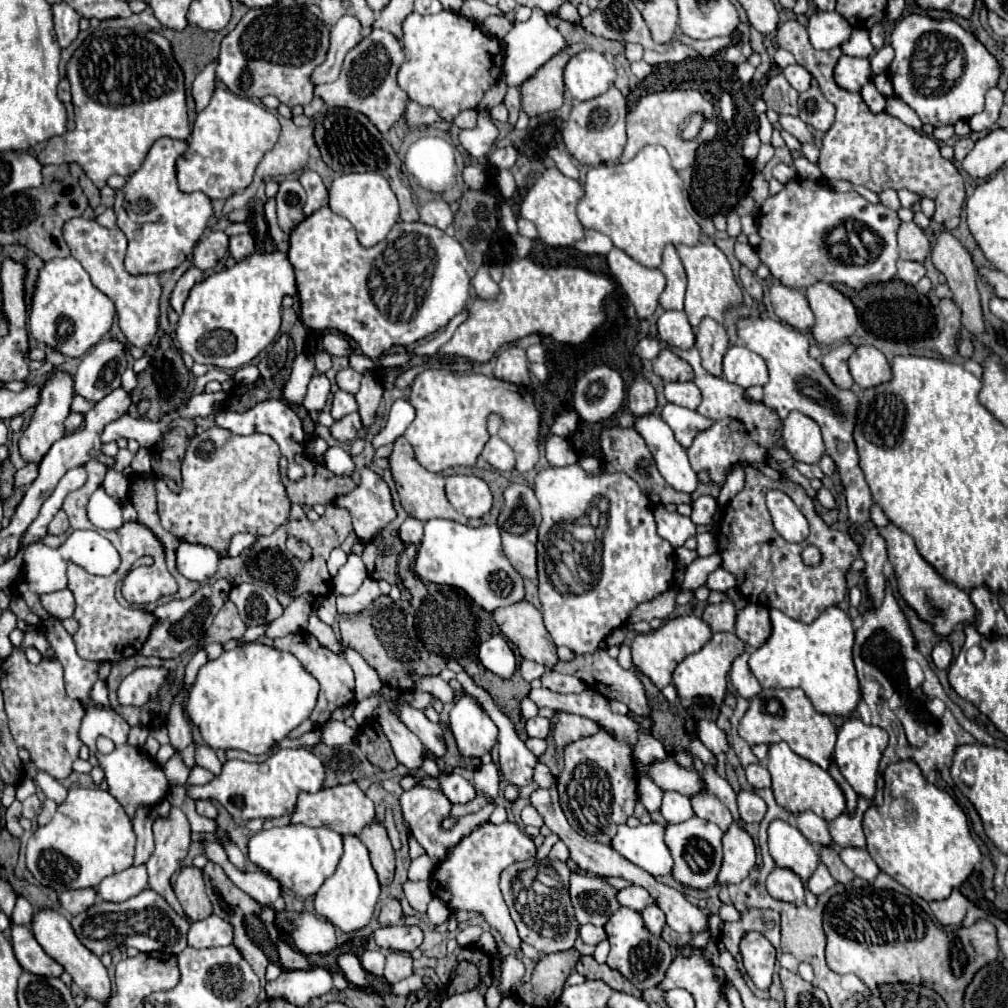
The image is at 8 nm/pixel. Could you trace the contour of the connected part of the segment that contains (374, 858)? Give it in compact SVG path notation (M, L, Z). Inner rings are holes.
M371 821L365 825L359 839L369 849L371 863L373 863L373 869L377 871L381 885L391 883L393 873L395 873L395 851L391 847L391 841L389 841L385 827L379 821Z

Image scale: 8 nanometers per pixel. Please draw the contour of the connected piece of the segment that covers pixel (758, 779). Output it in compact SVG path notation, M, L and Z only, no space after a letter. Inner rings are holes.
M751 763L751 765L747 765L745 773L747 773L747 781L749 781L755 789L771 787L771 775L769 775L767 767L763 767L761 763Z

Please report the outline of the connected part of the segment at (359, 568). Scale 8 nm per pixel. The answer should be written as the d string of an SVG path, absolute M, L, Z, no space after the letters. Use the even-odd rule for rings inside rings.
M349 555L347 563L333 577L331 593L333 595L353 595L361 587L361 583L363 583L365 577L367 577L367 569L365 569L361 557Z

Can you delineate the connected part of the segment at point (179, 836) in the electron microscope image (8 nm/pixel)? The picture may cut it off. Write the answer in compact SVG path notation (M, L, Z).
M171 807L169 817L157 817L157 819L155 819L155 823L153 823L153 835L155 835L155 851L153 851L153 855L149 857L149 861L147 861L149 887L151 887L153 891L161 893L161 895L167 899L167 903L169 903L177 913L183 915L183 909L181 909L179 901L175 899L169 881L171 881L171 875L181 869L181 861L187 857L187 849L189 849L189 845L191 845L191 825L189 825L185 813L183 813L179 807Z

